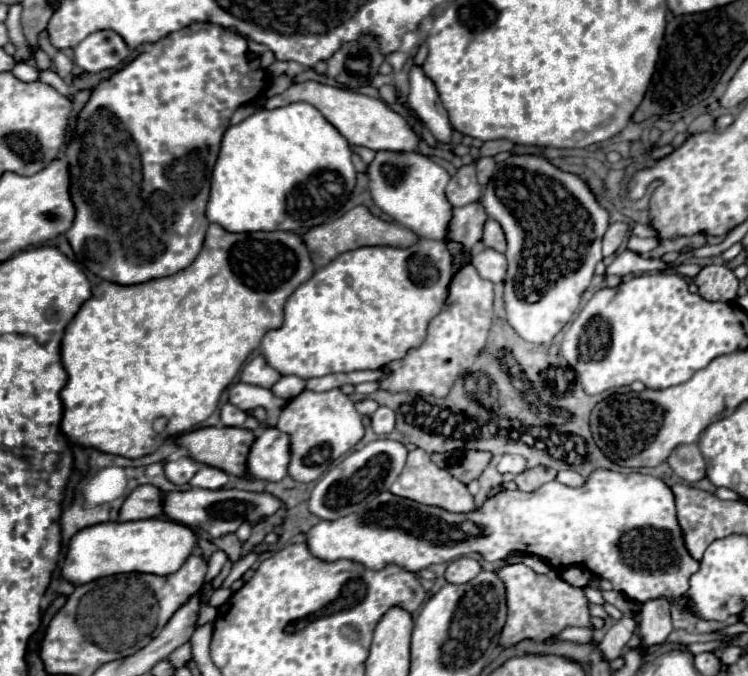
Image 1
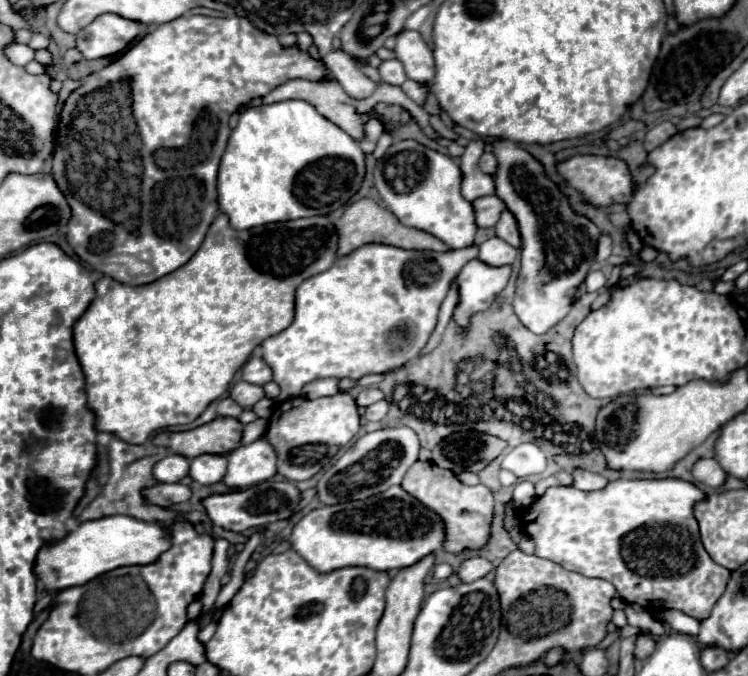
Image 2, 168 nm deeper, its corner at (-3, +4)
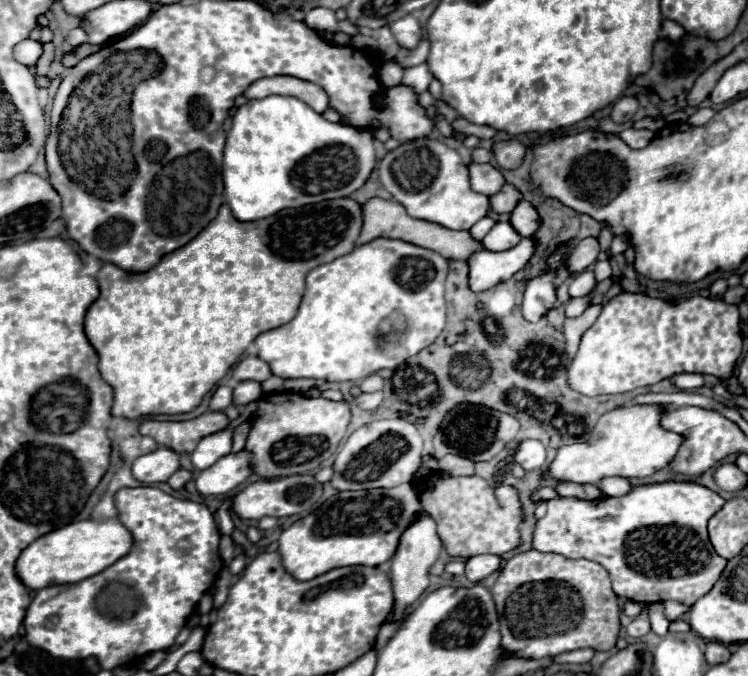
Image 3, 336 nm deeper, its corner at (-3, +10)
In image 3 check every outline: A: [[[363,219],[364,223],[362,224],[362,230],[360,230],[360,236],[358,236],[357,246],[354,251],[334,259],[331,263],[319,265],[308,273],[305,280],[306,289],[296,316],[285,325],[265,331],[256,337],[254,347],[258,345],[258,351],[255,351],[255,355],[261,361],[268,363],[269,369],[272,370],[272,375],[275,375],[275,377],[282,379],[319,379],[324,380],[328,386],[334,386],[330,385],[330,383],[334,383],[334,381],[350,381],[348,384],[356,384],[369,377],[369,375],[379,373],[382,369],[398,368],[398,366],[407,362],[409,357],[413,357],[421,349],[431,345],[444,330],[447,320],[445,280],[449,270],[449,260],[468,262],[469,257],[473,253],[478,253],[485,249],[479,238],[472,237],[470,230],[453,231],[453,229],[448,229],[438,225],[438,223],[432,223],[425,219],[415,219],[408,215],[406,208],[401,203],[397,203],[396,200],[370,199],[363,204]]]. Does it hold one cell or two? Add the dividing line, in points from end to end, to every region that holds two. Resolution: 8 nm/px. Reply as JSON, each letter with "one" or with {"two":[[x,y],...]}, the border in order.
{"A":{"two":[[357,246],[378,237],[398,238],[435,250],[448,260]]}}

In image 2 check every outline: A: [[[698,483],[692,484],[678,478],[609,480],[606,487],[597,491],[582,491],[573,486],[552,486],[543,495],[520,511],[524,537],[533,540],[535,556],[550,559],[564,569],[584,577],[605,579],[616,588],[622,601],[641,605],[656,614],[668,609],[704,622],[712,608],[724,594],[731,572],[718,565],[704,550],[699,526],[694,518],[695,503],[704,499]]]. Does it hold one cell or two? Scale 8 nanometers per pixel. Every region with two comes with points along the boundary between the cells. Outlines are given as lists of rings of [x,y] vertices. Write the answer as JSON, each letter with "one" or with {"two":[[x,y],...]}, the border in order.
{"A":"one"}

